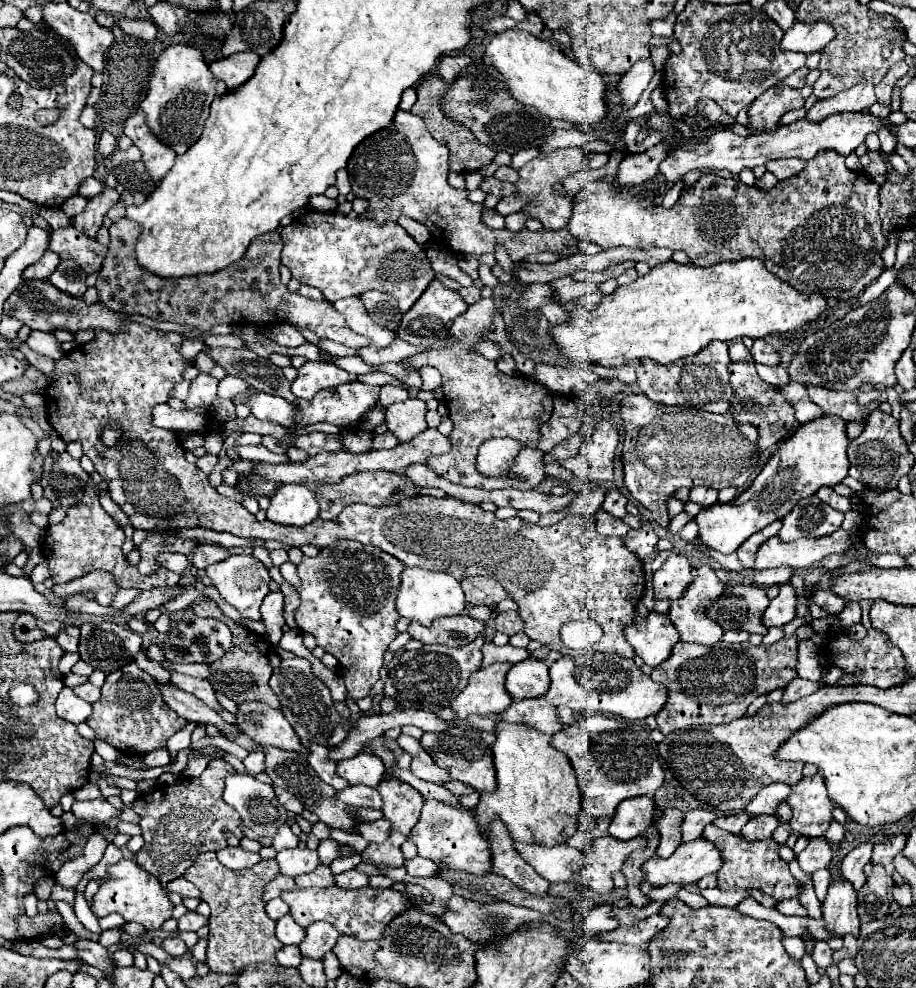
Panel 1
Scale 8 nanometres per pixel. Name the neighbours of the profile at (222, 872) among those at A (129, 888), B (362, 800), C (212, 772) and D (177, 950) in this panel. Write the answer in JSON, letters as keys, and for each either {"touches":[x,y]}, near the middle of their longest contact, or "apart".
{"A":"apart","B":"apart","C":{"touches":[195,859]},"D":"apart"}

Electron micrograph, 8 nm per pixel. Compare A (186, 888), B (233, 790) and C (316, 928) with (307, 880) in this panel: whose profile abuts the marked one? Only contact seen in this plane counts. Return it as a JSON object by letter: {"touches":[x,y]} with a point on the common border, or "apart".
{"A":"apart","B":"apart","C":"apart"}

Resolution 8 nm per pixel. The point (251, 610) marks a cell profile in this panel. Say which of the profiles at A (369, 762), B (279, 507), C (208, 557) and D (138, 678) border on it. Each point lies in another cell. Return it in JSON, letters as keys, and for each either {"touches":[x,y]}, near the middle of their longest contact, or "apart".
{"A":"apart","B":"apart","C":{"touches":[217,561]},"D":"apart"}

